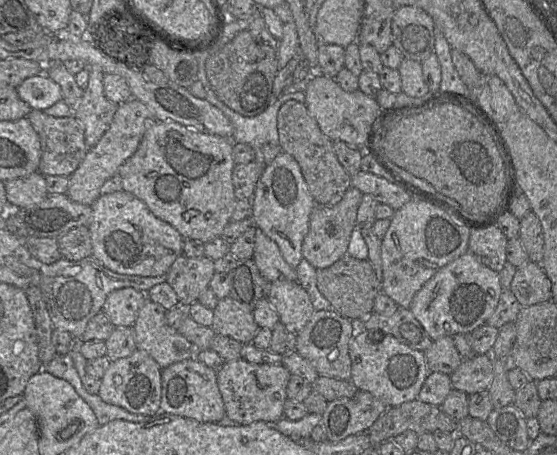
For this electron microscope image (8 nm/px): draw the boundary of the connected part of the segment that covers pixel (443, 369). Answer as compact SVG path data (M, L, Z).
M453 337L434 340L424 355L430 372L444 373L450 376L462 361L454 345Z

